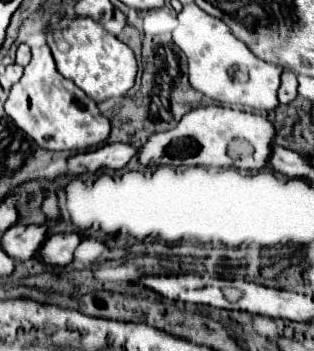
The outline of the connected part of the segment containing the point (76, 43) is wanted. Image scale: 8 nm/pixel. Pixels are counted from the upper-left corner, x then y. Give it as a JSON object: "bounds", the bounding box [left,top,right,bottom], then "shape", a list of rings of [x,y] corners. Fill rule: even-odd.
{"bounds":[46,16,138,102],"shape":[[[64,16],[62,20],[58,20],[58,24],[48,28],[46,36],[48,36],[48,44],[52,48],[52,56],[56,60],[58,72],[64,78],[72,80],[94,102],[104,102],[108,98],[120,98],[134,86],[136,72],[138,72],[134,52],[126,44],[122,44],[116,36],[112,36],[102,24],[94,22],[92,18]],[[54,34],[60,34],[60,38],[64,42],[68,42],[68,50],[62,52],[58,48]]]}

